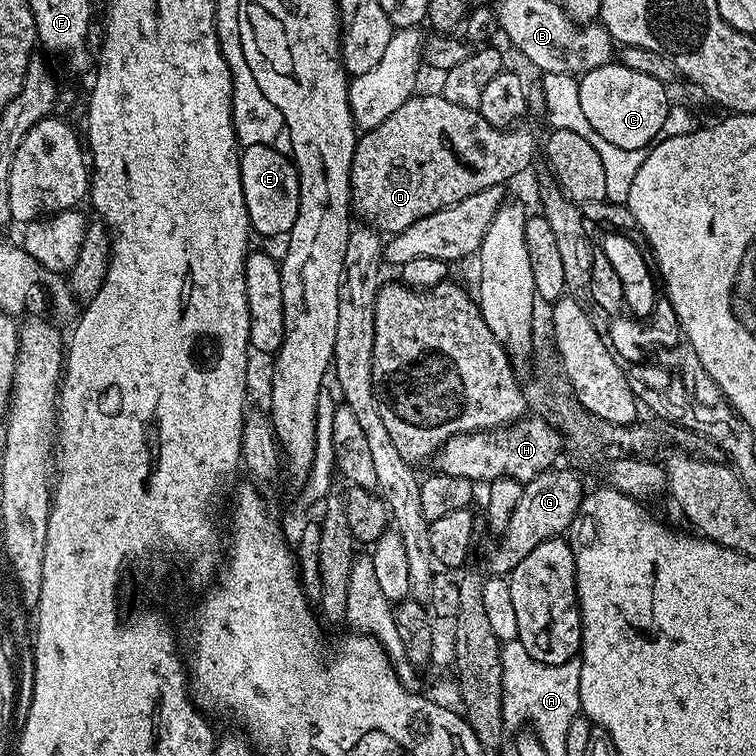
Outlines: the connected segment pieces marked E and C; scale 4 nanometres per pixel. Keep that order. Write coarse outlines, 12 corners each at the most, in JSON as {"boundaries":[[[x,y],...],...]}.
{"boundaries":[[[243,147],[240,177],[251,229],[287,235],[301,188],[292,158]],[[609,62],[583,73],[583,113],[607,142],[649,147],[665,81]]]}

